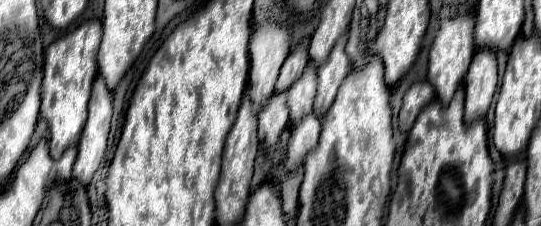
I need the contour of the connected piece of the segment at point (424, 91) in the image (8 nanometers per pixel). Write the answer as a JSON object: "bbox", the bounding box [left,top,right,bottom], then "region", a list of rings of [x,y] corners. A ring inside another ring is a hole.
{"bbox":[399,81,435,133],"region":[[[419,81],[419,83],[413,83],[405,97],[403,97],[403,107],[401,107],[401,113],[399,113],[399,129],[403,133],[409,133],[421,107],[427,105],[431,99],[433,99],[435,91],[433,87],[427,83],[427,81]]]}

